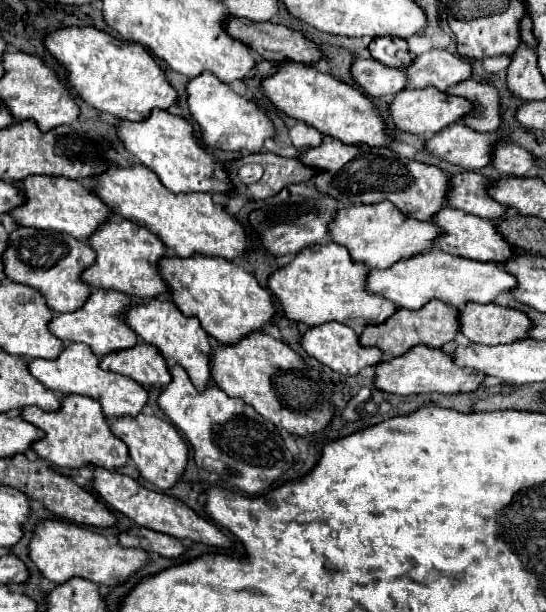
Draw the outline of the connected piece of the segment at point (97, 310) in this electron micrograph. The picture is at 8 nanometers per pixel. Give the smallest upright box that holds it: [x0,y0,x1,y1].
[49,289,139,357]

